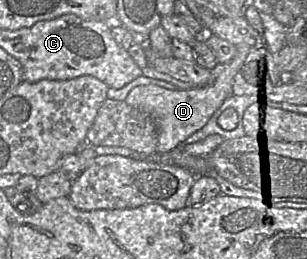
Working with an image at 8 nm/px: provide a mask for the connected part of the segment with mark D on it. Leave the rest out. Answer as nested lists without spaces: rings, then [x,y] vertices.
[[[239,45],[236,48],[236,54],[229,62],[217,64],[215,69],[210,71],[210,82],[202,87],[172,91],[156,85],[146,85],[135,87],[128,93],[125,102],[149,114],[157,126],[157,153],[169,153],[183,145],[182,142],[200,130],[212,114],[232,95],[233,79],[250,50],[246,45]]]

